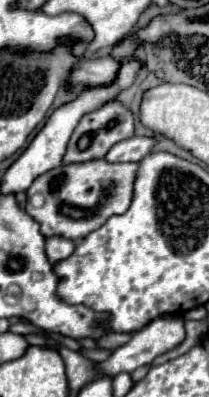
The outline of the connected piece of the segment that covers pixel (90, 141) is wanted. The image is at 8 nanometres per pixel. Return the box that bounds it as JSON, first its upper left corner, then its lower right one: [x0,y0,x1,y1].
[62,102,134,164]

